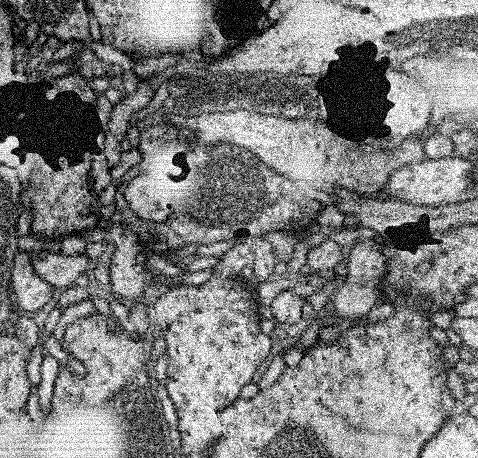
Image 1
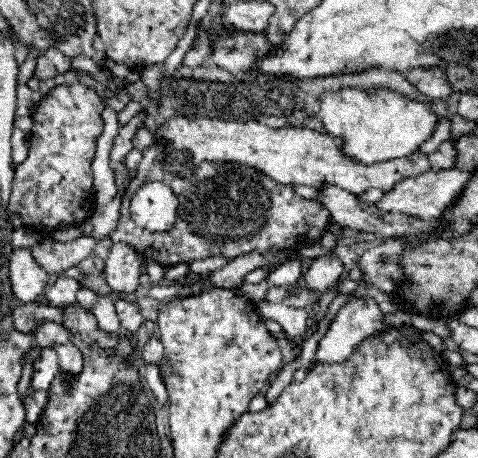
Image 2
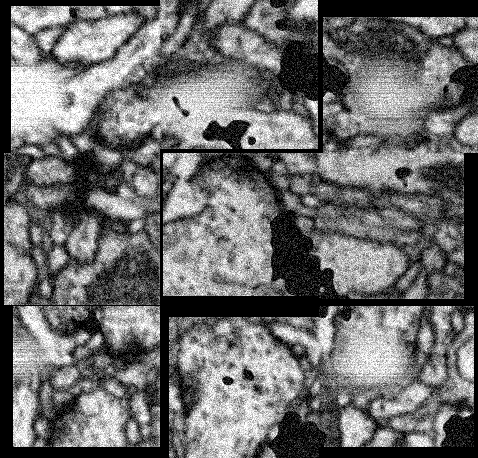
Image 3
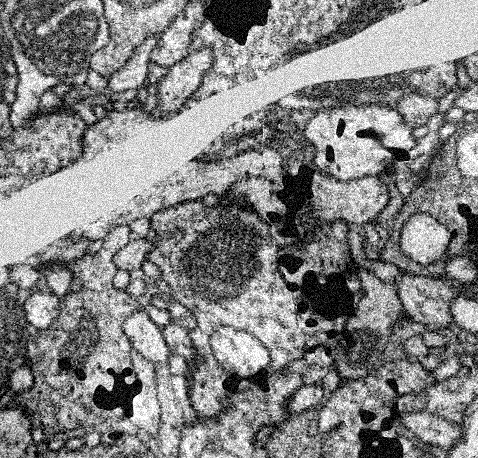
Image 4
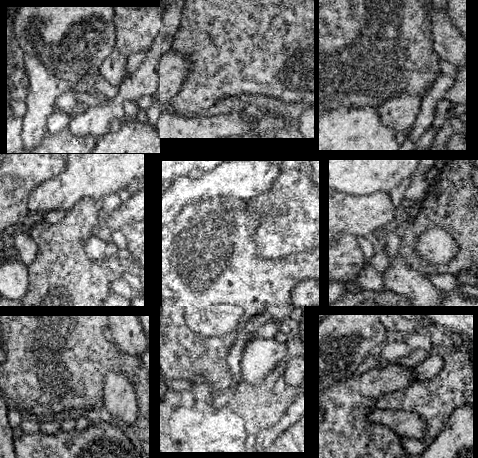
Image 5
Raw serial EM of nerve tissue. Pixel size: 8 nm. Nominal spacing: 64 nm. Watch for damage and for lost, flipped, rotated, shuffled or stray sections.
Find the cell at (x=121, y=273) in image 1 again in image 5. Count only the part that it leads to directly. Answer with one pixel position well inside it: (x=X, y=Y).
(x=124, y=323)

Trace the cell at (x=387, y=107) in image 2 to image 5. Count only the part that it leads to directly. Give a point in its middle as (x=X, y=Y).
(x=342, y=145)

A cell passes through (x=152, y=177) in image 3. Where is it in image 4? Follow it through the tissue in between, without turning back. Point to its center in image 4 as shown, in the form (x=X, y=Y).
(x=143, y=410)

